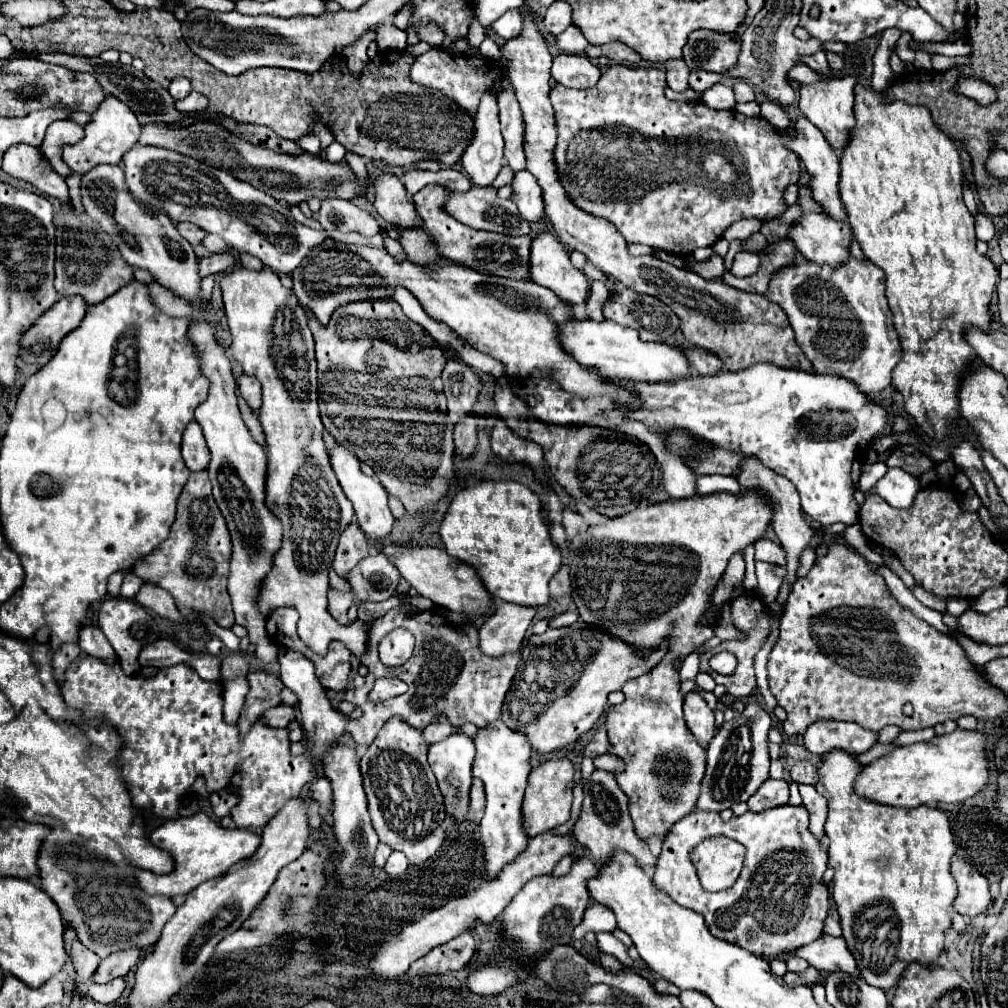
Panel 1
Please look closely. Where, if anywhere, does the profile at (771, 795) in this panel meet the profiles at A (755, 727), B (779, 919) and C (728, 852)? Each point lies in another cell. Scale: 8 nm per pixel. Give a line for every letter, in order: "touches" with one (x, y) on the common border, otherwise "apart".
A: touches (756, 790)
B: touches (768, 808)
C: apart

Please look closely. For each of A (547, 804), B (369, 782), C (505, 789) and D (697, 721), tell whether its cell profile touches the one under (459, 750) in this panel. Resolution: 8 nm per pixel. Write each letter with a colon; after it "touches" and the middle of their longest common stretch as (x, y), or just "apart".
A: apart
B: touches (436, 781)
C: touches (473, 758)
D: apart

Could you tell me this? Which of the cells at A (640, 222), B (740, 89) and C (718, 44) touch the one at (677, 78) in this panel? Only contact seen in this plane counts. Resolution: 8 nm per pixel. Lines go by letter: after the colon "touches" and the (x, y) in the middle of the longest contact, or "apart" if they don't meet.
A: touches (665, 75)
B: apart
C: touches (686, 64)

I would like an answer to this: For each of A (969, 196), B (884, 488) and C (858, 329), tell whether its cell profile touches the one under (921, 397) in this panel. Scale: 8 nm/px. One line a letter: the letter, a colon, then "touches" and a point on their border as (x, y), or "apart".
A: touches (964, 201)
B: apart
C: touches (892, 316)

